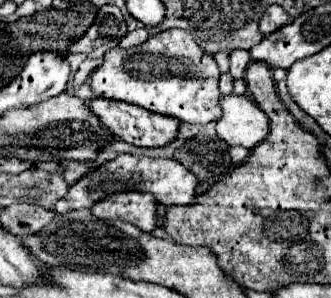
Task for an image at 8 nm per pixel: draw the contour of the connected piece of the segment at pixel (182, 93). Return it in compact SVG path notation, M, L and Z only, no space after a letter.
M162 30L126 50L114 46L88 76L94 96L130 102L188 124L206 124L220 118L218 80L220 70L214 58L184 30Z

